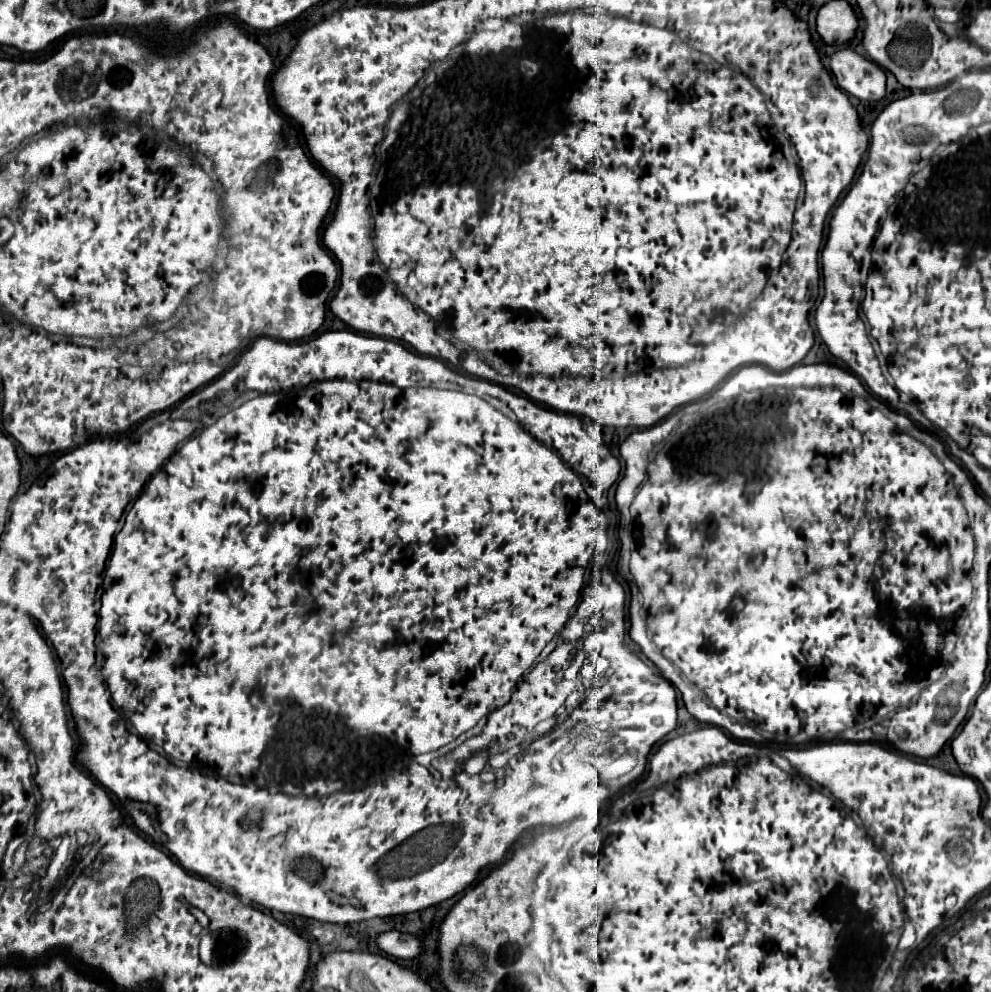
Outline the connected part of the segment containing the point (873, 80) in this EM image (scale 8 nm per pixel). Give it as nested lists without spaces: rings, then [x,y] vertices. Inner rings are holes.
[[[850,48],[830,56],[830,72],[836,78],[836,84],[858,100],[880,100],[886,92],[884,70]]]

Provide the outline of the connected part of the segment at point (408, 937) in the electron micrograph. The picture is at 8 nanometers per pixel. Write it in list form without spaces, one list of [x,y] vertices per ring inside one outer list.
[[[382,932],[376,938],[376,946],[386,952],[388,956],[394,958],[402,958],[402,960],[410,960],[414,956],[418,956],[422,952],[422,944],[418,938],[414,938],[412,934],[402,934],[402,932]]]

